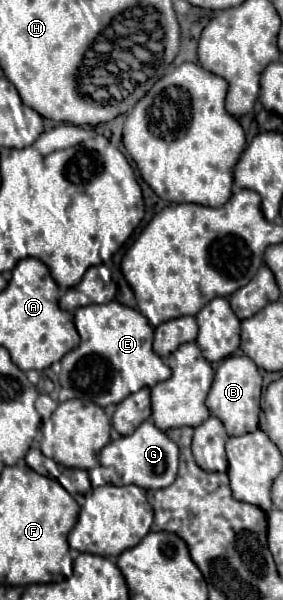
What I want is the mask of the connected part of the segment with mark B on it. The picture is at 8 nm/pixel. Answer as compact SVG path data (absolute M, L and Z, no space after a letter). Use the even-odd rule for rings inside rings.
M229 356L225 358L213 378L207 408L215 418L219 418L229 436L243 436L251 430L257 430L259 424L259 400L261 400L261 372L247 356Z

